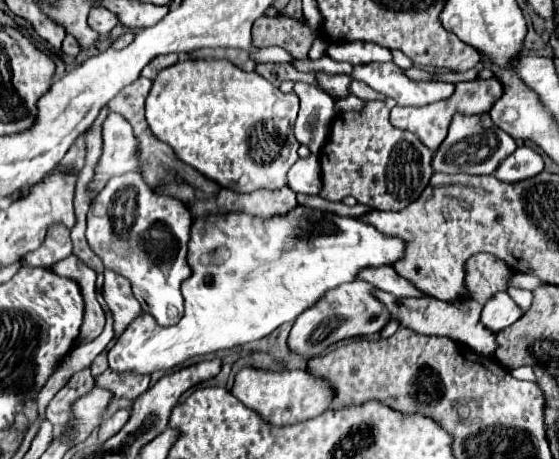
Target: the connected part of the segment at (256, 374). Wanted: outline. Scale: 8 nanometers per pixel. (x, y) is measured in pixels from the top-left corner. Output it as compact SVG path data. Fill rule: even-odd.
M243 368L235 376L235 384L231 392L249 408L257 410L267 422L275 426L283 424L297 424L309 418L323 414L335 396L331 382L313 376L307 368L305 370L283 370L283 372L269 372L261 368Z

